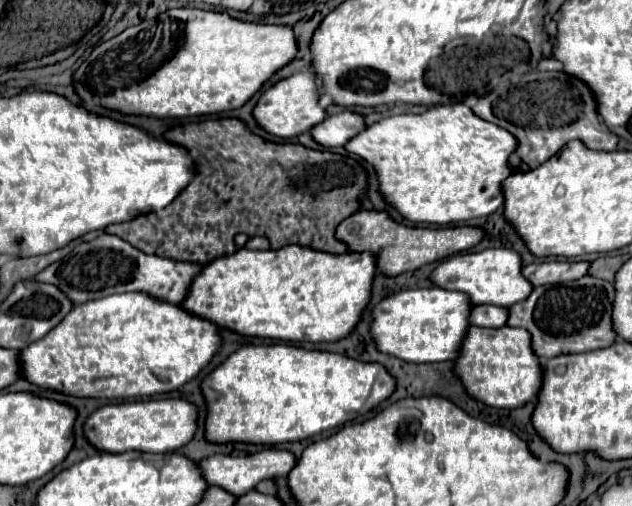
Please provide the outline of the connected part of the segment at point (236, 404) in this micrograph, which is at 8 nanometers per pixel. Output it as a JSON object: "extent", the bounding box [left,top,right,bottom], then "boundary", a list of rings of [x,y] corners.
{"extent":[201,345,395,445],"boundary":[[[245,345],[231,353],[201,381],[201,395],[207,405],[205,439],[209,443],[249,445],[277,445],[301,441],[365,415],[381,401],[385,401],[393,391],[395,381],[379,363],[361,363],[345,355],[305,351],[291,345]]]}

